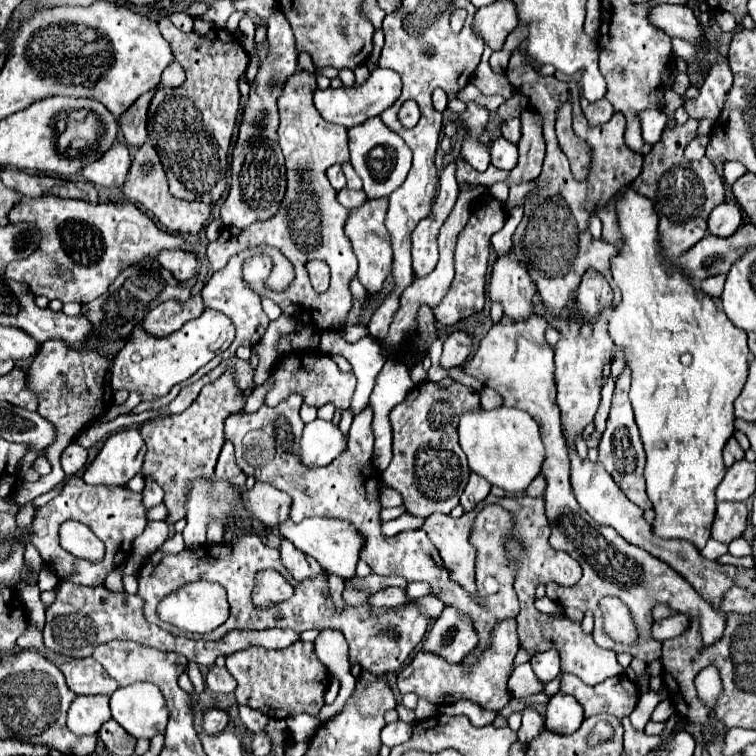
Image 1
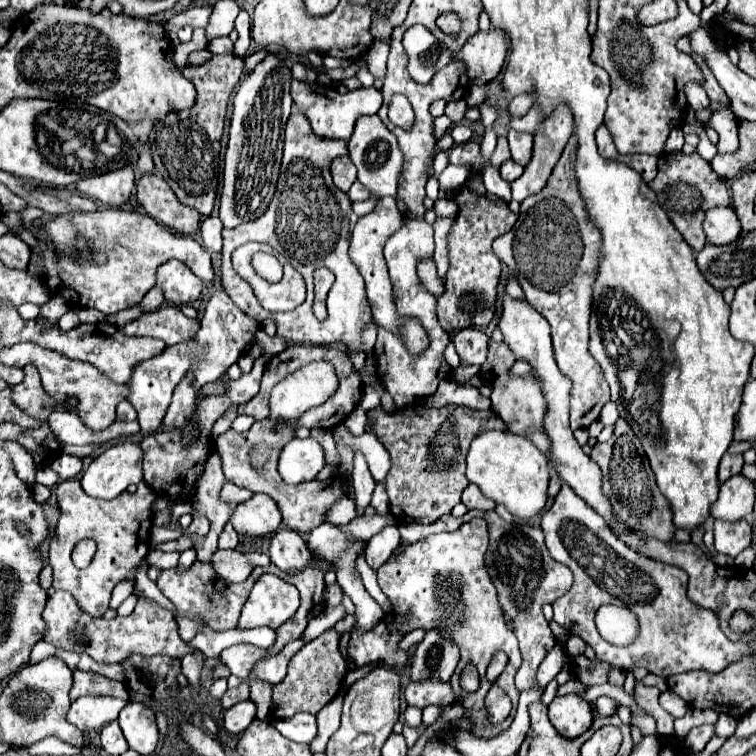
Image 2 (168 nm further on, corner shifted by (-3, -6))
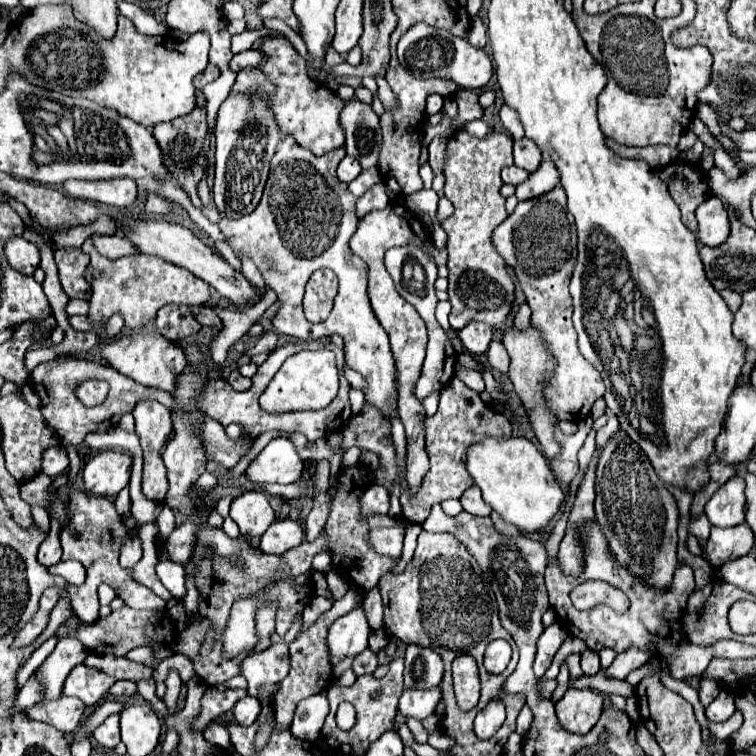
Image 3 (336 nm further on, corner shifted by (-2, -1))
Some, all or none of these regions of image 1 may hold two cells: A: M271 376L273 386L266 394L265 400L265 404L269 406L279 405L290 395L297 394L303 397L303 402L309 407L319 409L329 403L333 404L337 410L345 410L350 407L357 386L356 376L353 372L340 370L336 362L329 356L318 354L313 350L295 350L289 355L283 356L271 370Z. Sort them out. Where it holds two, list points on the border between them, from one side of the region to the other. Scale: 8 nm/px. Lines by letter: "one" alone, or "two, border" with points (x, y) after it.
A: one

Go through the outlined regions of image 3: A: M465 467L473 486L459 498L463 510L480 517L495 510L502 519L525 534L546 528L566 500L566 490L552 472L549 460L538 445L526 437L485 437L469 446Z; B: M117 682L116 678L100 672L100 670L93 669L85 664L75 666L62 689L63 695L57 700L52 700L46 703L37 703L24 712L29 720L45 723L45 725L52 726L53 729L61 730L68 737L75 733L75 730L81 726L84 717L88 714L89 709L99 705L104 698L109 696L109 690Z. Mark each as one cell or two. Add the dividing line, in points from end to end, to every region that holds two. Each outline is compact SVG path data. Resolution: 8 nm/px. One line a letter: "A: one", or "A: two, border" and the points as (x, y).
A: two, border (473, 485), (480, 490), (482, 499), (492, 510)
B: two, border (63, 695), (78, 697), (88, 709)

